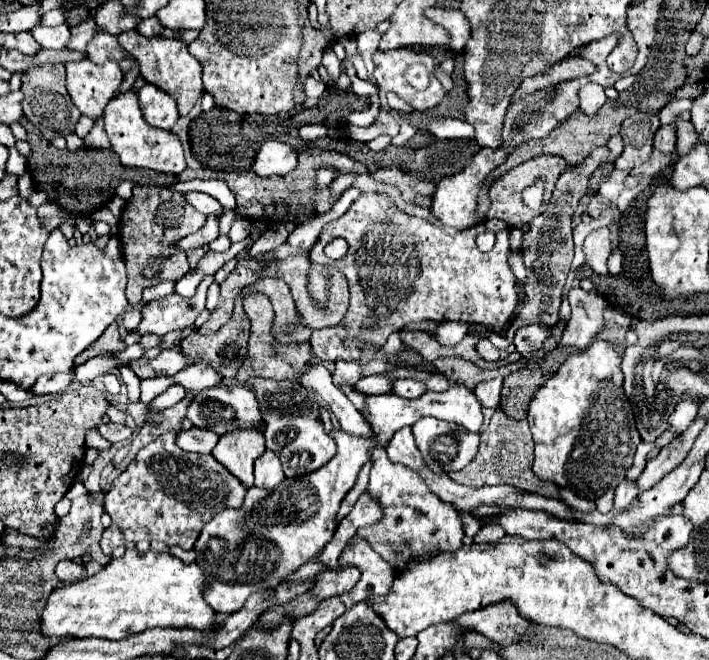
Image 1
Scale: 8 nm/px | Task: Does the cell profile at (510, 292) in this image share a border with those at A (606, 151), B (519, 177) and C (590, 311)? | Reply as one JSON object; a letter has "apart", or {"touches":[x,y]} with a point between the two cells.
{"A":{"touches":[518,304]},"B":{"touches":[500,220]},"C":"apart"}

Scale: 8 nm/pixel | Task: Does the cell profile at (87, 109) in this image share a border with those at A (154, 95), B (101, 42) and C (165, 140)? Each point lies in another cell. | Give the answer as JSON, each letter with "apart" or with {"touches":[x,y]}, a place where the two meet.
{"A":"apart","B":{"touches":[103,62]},"C":{"touches":[105,104]}}

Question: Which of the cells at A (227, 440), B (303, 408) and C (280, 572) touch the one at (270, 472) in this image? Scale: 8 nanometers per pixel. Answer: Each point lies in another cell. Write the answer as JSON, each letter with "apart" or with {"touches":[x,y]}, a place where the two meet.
{"A":{"touches":[253,466]},"B":{"touches":[279,459]},"C":{"touches":[268,489]}}

